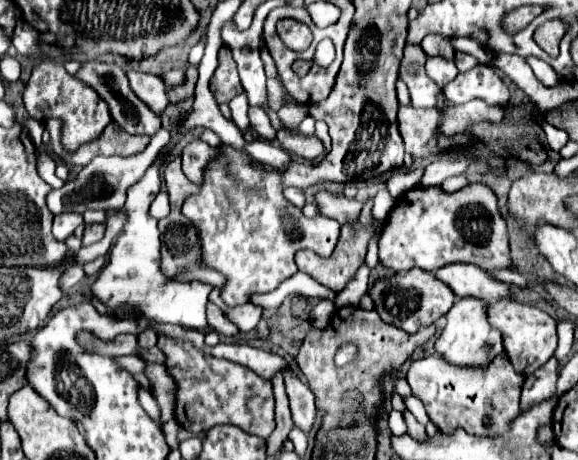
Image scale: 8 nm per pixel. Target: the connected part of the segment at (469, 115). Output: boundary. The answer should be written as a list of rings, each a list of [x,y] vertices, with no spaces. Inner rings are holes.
[[[475,98],[471,102],[465,102],[461,106],[447,106],[441,110],[443,114],[443,124],[441,124],[441,134],[445,136],[455,136],[461,132],[467,132],[467,126],[475,126],[479,122],[501,122],[505,116],[505,110],[501,108],[491,108],[483,100]]]

